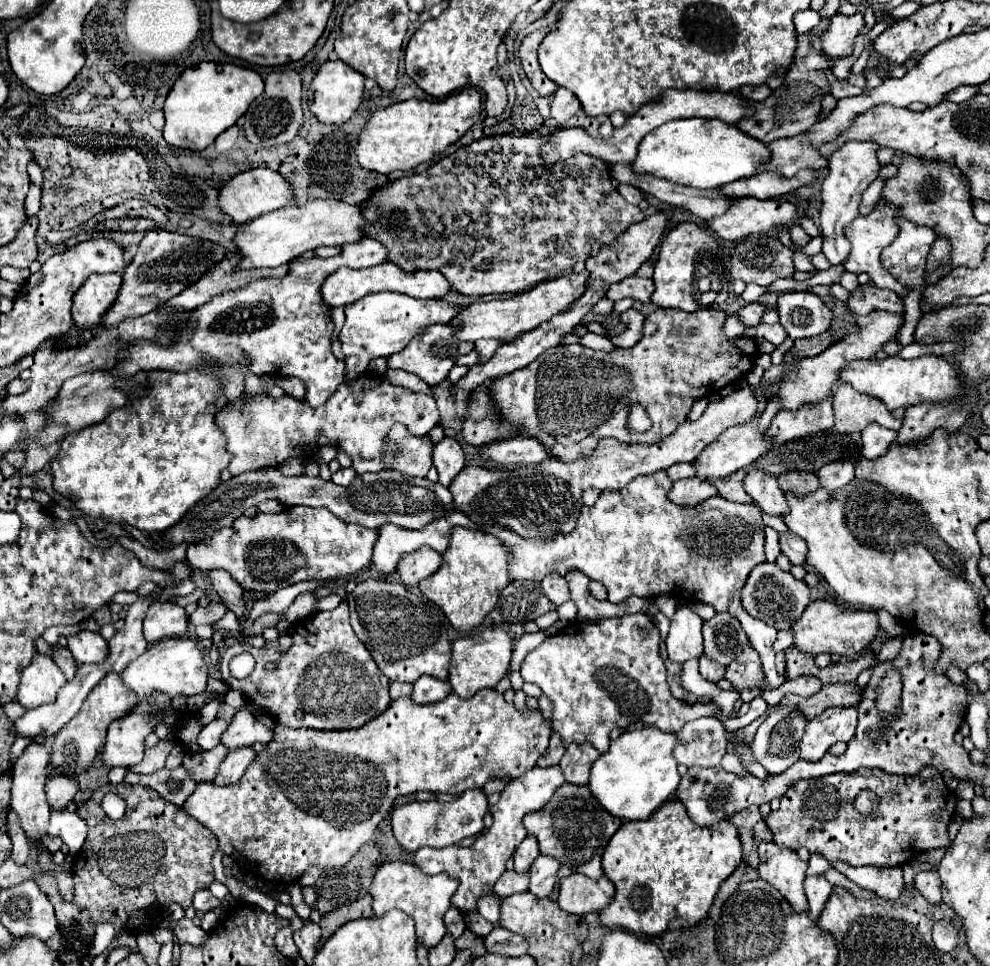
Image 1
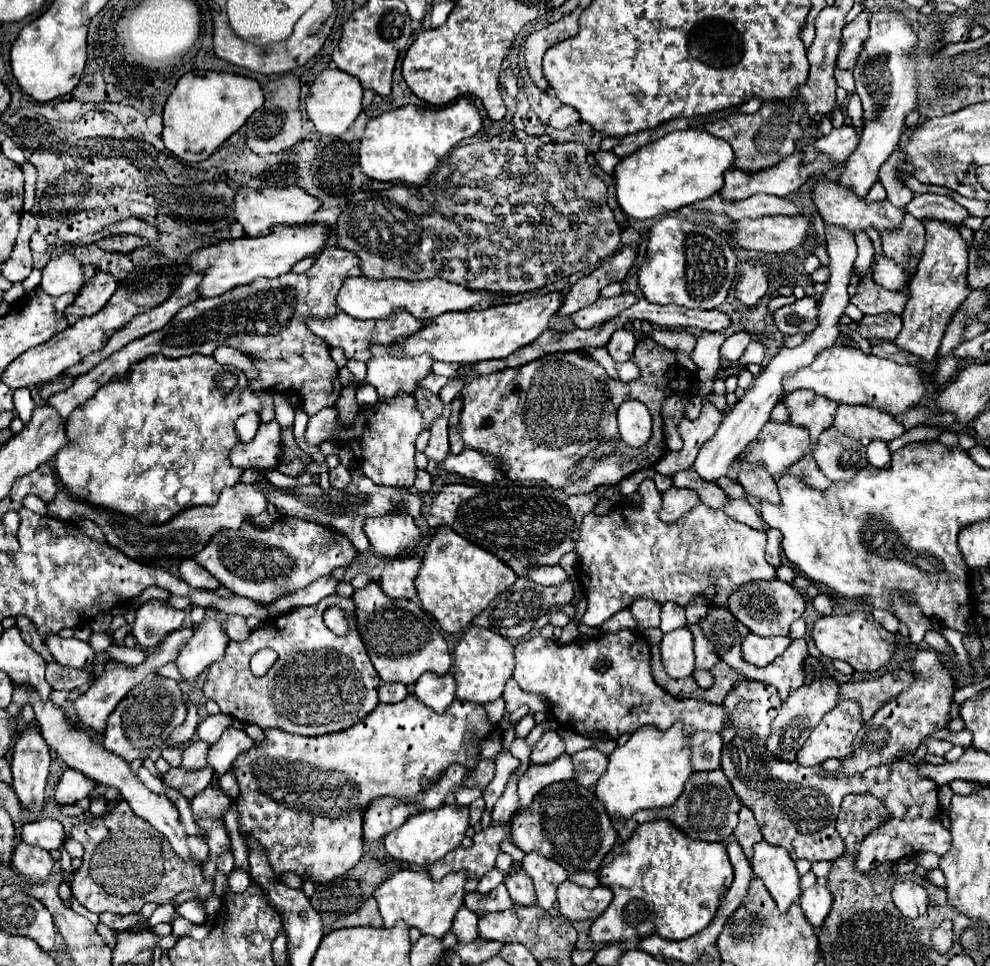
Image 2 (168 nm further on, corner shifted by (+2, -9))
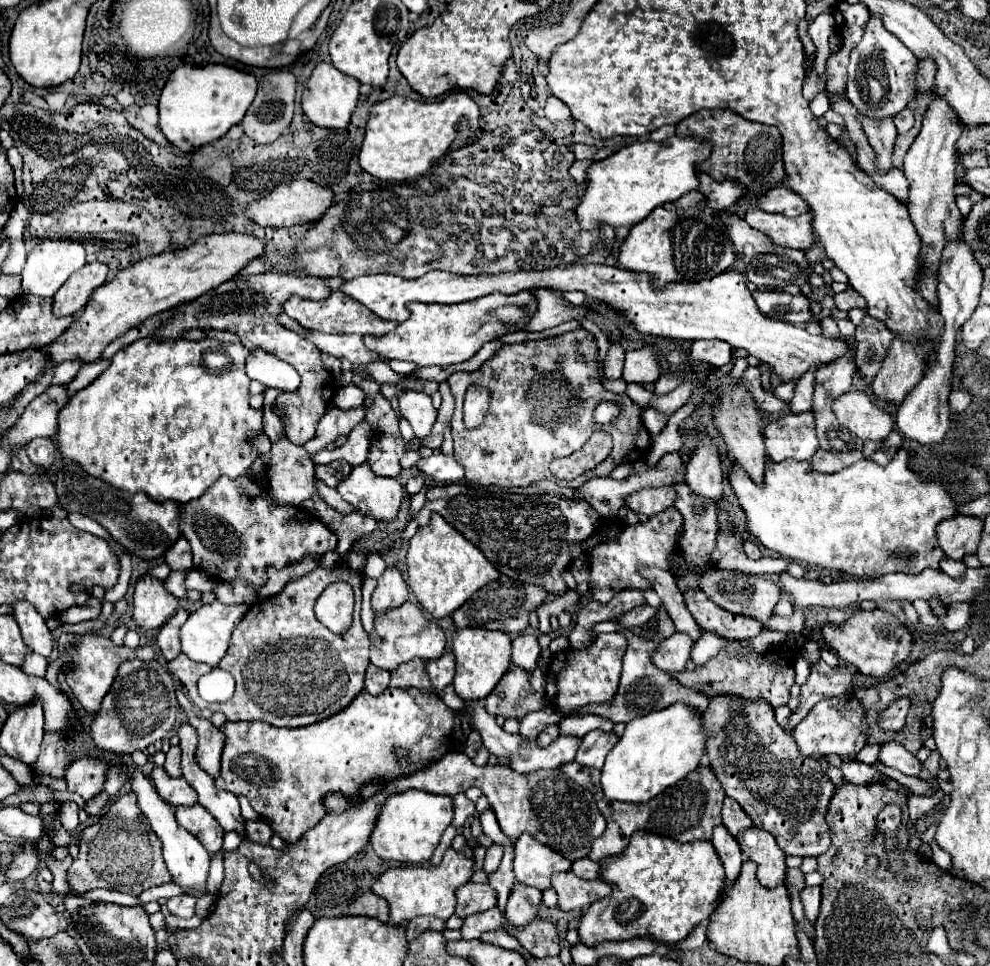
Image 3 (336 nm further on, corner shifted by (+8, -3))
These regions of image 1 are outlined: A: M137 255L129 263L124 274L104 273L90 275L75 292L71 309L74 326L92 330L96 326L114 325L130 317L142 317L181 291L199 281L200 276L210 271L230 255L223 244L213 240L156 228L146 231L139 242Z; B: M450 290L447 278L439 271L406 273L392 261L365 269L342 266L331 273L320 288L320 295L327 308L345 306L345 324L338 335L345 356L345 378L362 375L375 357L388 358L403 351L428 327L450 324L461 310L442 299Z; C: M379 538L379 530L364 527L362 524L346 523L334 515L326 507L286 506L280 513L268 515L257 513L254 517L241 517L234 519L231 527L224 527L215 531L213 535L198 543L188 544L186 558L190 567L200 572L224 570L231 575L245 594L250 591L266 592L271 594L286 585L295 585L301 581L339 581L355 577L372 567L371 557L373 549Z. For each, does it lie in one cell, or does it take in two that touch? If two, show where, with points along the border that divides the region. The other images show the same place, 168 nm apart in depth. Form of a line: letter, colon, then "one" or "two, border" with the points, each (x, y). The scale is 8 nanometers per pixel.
A: two, border (123, 275), (117, 299), (101, 318), (100, 325)
B: two, border (441, 299), (414, 298), (408, 294), (394, 291), (378, 291), (364, 294), (345, 306)
C: one

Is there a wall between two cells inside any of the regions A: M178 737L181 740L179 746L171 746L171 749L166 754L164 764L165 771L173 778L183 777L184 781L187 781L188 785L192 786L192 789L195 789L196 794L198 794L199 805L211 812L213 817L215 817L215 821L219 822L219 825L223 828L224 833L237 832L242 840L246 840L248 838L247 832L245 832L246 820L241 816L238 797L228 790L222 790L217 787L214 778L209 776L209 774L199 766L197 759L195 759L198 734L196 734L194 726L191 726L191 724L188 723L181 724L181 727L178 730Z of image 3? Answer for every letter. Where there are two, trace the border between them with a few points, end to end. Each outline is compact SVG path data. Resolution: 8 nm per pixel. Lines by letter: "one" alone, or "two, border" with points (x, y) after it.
A: two, border (179, 746), (181, 750), (180, 768), (182, 776)

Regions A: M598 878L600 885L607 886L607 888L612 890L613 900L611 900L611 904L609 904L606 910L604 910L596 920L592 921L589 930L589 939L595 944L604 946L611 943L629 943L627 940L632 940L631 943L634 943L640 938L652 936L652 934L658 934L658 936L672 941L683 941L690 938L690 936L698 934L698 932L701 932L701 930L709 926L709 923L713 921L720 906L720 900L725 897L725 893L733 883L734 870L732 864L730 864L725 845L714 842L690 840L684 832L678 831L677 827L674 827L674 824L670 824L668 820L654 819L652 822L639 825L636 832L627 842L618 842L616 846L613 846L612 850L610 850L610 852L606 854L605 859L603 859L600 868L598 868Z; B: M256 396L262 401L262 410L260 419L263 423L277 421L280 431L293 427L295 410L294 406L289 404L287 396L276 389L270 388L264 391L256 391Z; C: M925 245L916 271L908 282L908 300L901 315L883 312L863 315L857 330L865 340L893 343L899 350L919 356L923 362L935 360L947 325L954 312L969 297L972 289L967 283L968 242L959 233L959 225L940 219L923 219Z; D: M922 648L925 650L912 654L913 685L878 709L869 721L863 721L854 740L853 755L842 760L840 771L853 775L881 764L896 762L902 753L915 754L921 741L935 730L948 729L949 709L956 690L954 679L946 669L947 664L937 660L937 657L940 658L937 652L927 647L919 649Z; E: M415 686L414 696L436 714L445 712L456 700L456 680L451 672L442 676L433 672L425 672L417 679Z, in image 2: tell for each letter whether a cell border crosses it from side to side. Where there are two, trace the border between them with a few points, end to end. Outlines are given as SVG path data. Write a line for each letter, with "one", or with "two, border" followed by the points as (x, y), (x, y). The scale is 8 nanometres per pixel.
A: one
B: two, border (265, 390), (272, 398), (274, 420)
C: two, border (900, 315), (901, 329), (893, 342)
D: one
E: one

